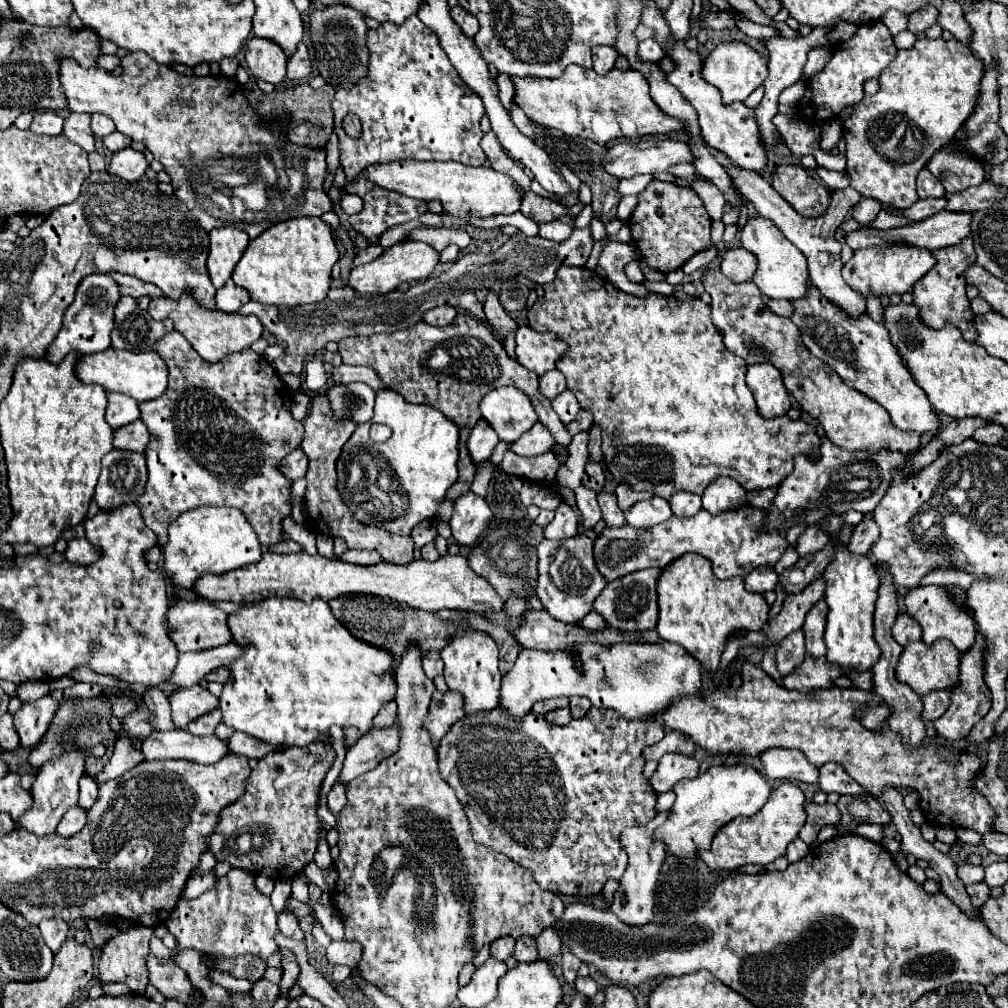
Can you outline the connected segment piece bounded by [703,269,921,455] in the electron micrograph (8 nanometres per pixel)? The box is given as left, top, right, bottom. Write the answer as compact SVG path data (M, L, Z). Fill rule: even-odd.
M713 269L703 279L705 291L713 297L711 311L715 325L723 331L725 347L735 355L743 357L747 365L771 363L783 375L787 391L801 403L803 411L819 419L827 437L845 451L899 451L909 455L919 449L921 433L901 431L891 423L889 413L859 391L851 389L841 381L841 377L825 365L821 359L815 359L809 349L801 343L797 325L791 319L783 319L767 309L765 295L753 285L737 285L731 279L725 279L721 269Z

